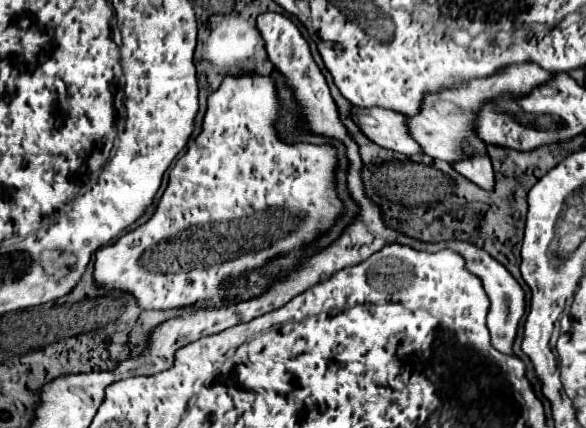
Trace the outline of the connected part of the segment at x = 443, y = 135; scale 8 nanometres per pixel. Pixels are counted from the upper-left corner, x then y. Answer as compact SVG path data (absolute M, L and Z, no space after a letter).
M529 61L529 63L509 65L489 77L469 79L469 81L463 81L457 85L449 85L437 93L429 93L423 99L421 111L417 115L407 117L409 135L419 143L419 147L425 155L429 155L433 159L443 159L447 163L457 161L457 157L465 157L465 153L487 153L485 143L479 141L471 131L473 115L481 109L481 105L485 101L489 101L491 97L497 97L503 93L523 95L531 89L535 89L537 85L545 83L547 79L551 79L551 73L541 69L537 63Z

